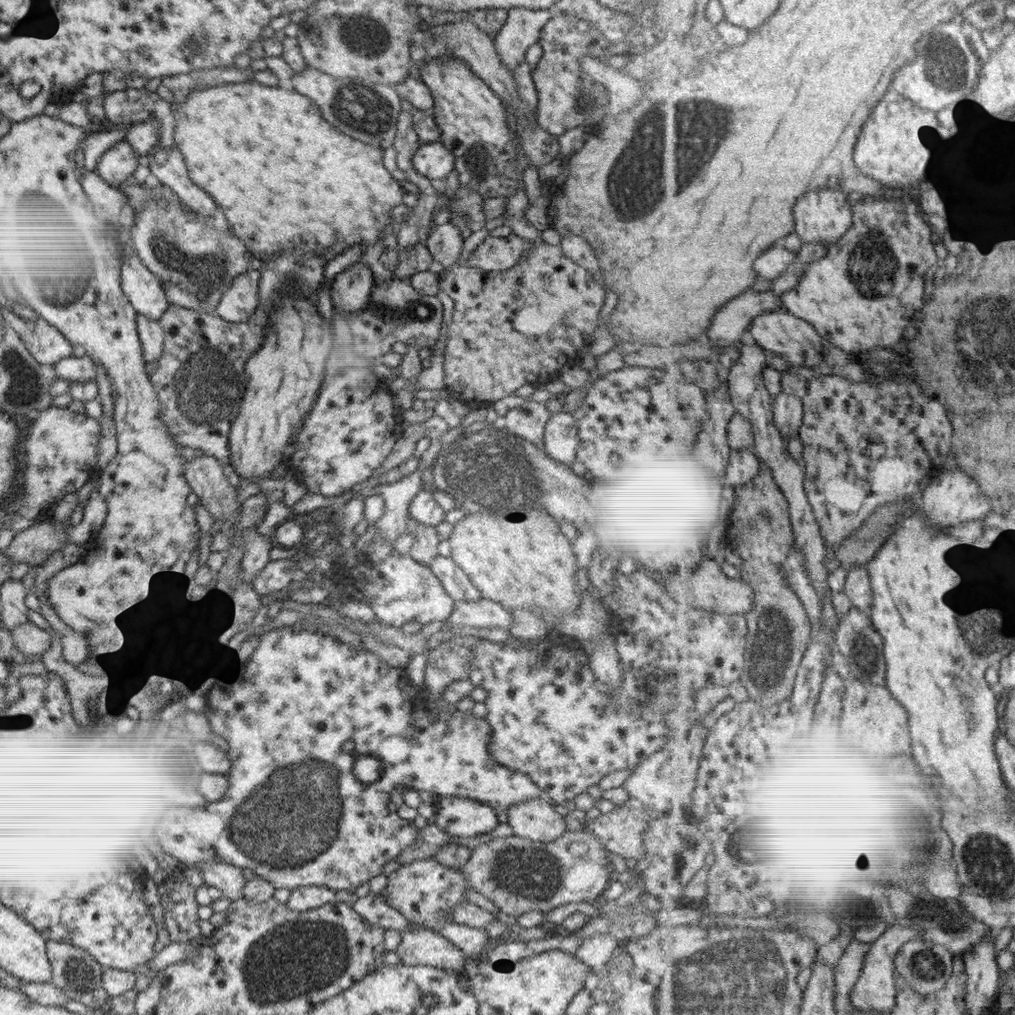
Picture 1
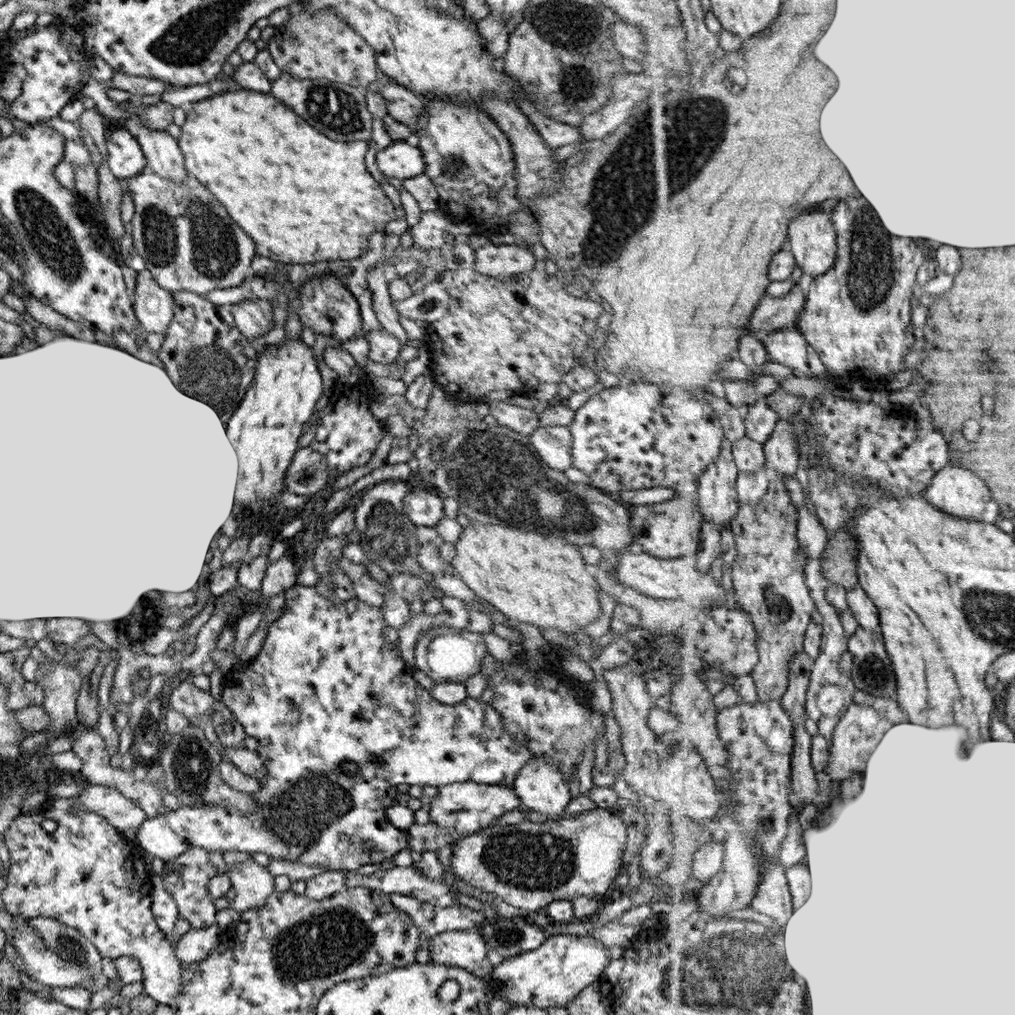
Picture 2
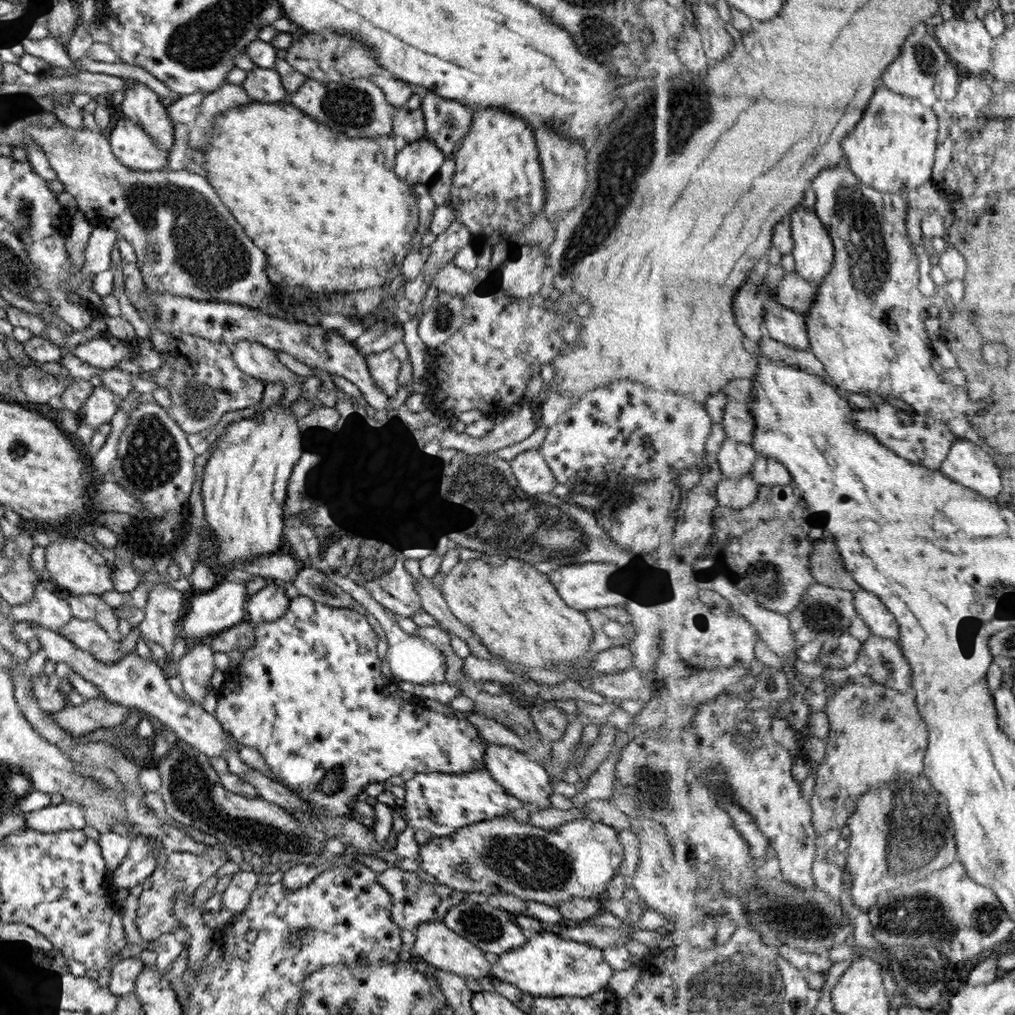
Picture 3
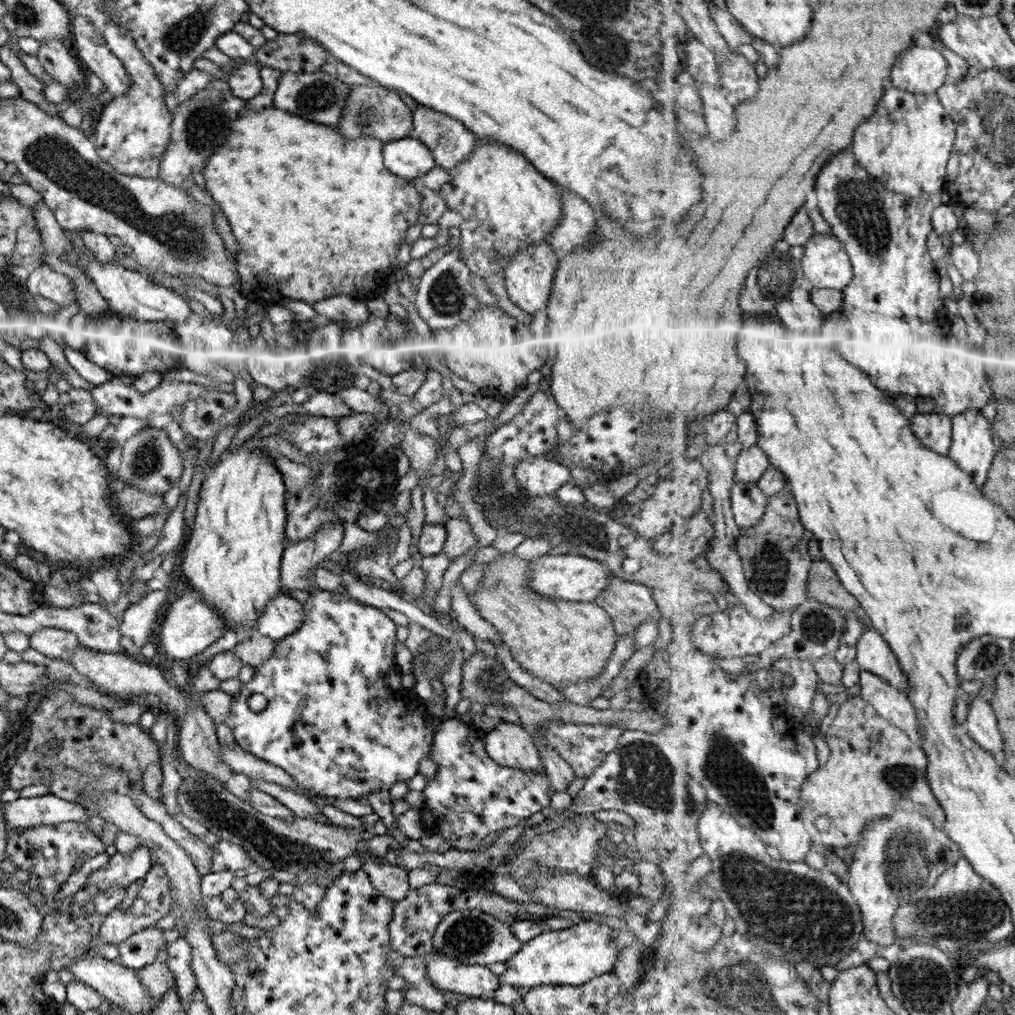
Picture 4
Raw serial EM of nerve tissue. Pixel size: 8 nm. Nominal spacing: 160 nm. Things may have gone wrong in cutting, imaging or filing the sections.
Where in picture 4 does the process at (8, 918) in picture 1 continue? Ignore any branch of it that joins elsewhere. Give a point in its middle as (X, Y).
(120, 986)

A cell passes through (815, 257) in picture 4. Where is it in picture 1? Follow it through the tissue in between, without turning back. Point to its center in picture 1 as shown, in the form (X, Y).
(824, 217)

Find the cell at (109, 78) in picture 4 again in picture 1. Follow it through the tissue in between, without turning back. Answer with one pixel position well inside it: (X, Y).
(167, 165)

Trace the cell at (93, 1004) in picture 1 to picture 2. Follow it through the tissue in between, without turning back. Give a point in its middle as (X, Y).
(69, 944)

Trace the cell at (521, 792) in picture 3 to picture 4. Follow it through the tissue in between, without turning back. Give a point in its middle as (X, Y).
(509, 745)

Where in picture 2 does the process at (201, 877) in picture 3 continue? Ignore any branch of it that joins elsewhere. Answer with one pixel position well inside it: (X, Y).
(186, 877)

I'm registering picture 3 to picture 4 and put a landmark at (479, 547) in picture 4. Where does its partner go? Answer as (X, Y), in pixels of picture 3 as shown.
(459, 557)

